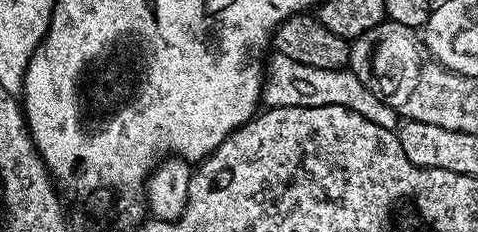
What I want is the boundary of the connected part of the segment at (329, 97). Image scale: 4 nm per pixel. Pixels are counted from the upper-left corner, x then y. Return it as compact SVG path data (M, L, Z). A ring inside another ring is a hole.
M279 57L269 65L269 81L265 97L275 105L344 105L377 123L377 127L395 129L397 114L390 109L377 95L373 95L366 85L357 79L357 75L343 69L318 69L305 67L305 63L294 61L288 57ZM271 81L275 85L271 85Z

